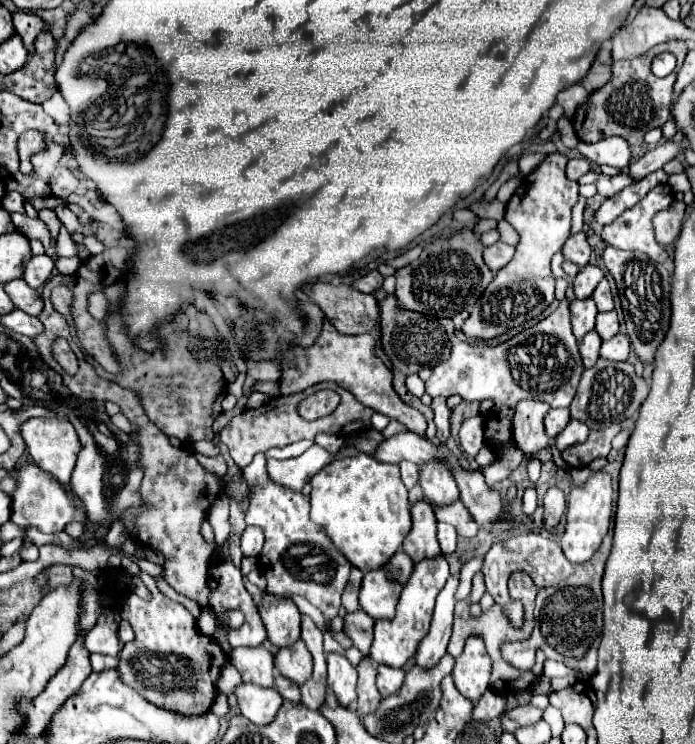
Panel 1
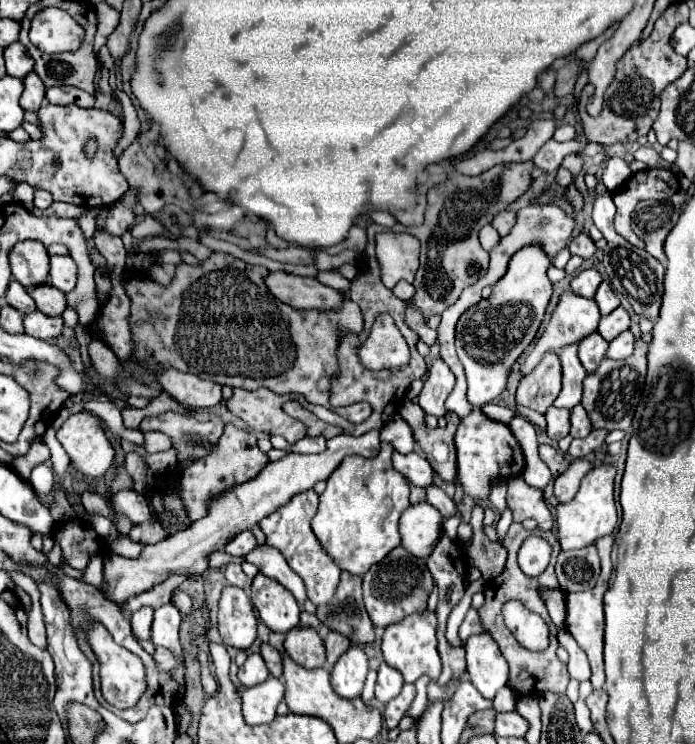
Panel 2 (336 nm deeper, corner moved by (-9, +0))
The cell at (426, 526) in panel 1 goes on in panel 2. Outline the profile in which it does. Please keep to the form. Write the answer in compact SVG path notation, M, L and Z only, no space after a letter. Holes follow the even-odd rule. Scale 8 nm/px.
M429 503L407 507L399 521L401 545L415 557L429 557L441 537L441 521L441 513Z

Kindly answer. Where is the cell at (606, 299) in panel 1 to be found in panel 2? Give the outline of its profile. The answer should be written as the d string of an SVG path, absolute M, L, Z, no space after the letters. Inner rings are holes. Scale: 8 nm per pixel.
M605 281L599 285L599 289L595 293L595 301L597 301L599 309L601 309L601 315L609 315L613 309L617 309L621 305L619 297L611 291L609 283L605 283Z

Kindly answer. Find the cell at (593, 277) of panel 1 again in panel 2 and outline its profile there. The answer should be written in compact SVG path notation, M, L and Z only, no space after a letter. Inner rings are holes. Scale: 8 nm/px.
M585 269L571 279L571 291L581 297L593 297L601 281L603 279L597 269Z

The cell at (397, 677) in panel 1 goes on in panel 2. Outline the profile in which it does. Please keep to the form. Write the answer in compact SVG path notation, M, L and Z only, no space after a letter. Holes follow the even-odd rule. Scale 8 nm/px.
M381 663L379 667L379 677L377 677L377 685L375 685L375 697L381 703L389 703L391 699L395 699L401 693L403 687L403 675L389 667L387 663Z

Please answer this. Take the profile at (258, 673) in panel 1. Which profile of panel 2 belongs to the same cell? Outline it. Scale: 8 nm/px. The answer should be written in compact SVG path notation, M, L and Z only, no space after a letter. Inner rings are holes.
M251 653L245 661L245 665L239 669L239 681L245 687L253 687L263 683L269 677L269 669L265 667L265 661L259 653Z

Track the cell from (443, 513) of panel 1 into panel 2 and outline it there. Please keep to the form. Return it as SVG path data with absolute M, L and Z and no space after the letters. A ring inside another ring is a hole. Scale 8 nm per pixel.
M413 451L413 455L393 455L393 467L413 485L427 489L429 485L433 485L433 477L435 471L429 465L429 461L425 457L421 457L419 453Z

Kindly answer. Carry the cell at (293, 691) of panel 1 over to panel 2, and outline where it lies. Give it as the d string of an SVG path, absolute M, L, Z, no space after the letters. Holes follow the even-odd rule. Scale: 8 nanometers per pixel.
M263 643L261 645L261 657L265 659L267 669L271 671L271 675L281 679L283 677L283 659L281 659L281 653L277 649L273 649L269 643Z

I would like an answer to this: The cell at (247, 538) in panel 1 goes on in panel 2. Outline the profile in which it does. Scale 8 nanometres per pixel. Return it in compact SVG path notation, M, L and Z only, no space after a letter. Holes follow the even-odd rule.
M241 531L237 537L233 537L227 545L225 545L225 553L229 555L237 555L237 557L245 557L249 555L249 551L253 551L257 545L255 535L251 531Z

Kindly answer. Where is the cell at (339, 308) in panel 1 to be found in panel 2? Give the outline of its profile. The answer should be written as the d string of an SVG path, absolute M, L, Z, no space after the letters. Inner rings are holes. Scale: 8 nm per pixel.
M283 271L269 273L265 277L269 291L293 309L319 309L339 311L343 307L343 295L317 279L291 275Z

